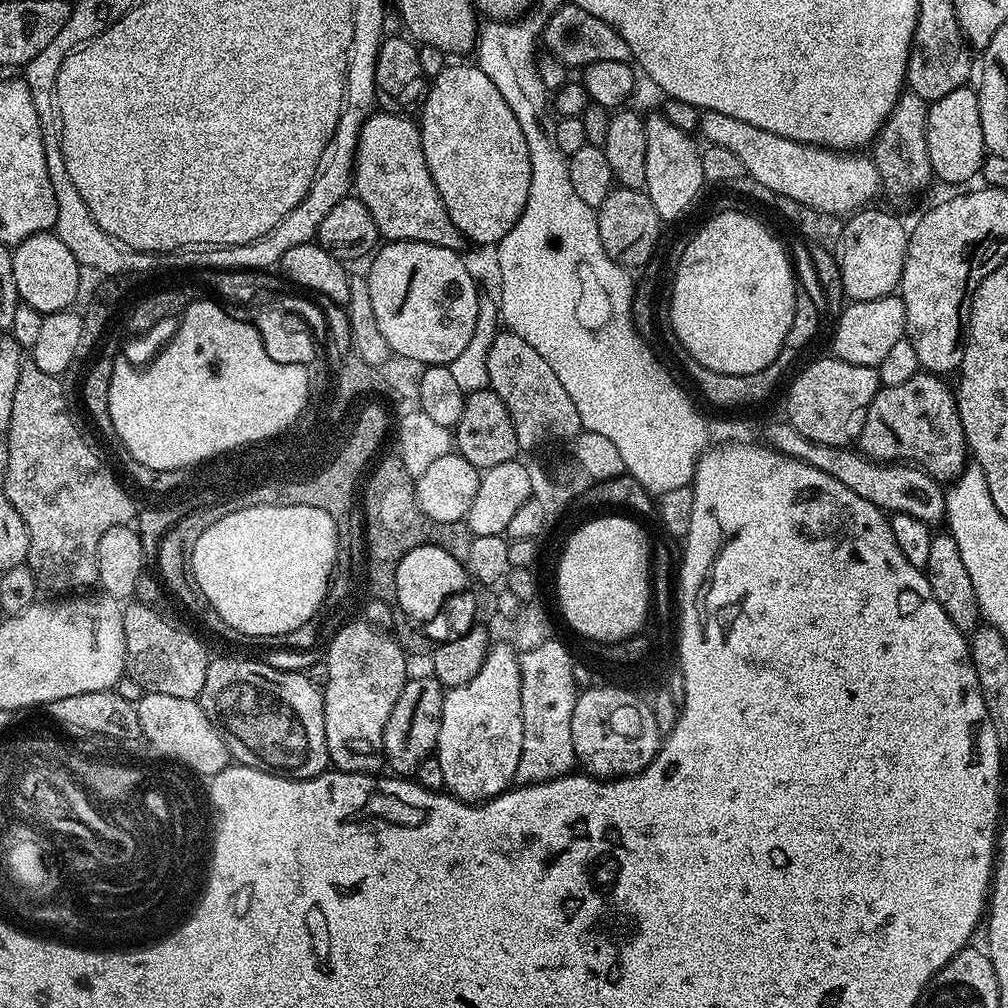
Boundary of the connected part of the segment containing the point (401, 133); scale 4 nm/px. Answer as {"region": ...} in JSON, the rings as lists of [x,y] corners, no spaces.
{"region":[[[373,111],[360,128],[356,167],[352,170],[354,195],[370,210],[374,226],[385,241],[420,241],[462,252],[468,241],[458,231],[442,202],[426,165],[419,123],[411,115]]]}

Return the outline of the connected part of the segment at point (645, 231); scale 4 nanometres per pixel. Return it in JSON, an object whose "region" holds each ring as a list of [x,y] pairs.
{"region":[[[613,187],[612,193],[602,202],[602,206],[596,209],[598,218],[598,234],[602,237],[602,246],[614,262],[618,262],[624,268],[637,270],[656,252],[656,243],[660,240],[660,227],[662,221],[658,210],[654,210],[654,202],[650,202],[648,193],[639,188]]]}

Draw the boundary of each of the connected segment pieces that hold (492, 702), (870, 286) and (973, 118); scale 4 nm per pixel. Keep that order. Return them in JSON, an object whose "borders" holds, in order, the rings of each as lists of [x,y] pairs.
{"borders":[[[[507,642],[493,643],[487,658],[482,662],[482,670],[457,688],[445,691],[444,705],[435,756],[442,762],[444,788],[457,800],[483,802],[493,800],[513,787],[518,770],[518,758],[522,758],[522,678],[520,658]]],[[[865,206],[844,220],[842,250],[838,253],[842,286],[849,301],[873,300],[891,296],[900,287],[902,266],[906,262],[909,229],[896,216],[877,206]]],[[[965,86],[946,94],[946,98],[931,101],[926,122],[926,150],[930,150],[932,175],[944,184],[964,184],[967,180],[976,180],[986,155],[982,138],[982,118],[980,117],[980,97],[977,89]]]]}

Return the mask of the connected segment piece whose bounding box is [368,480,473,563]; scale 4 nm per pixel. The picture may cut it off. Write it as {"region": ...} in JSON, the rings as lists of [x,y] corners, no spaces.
{"region":[[[372,480],[372,488],[368,488],[368,532],[372,532],[372,548],[380,548],[380,544],[384,544],[384,548],[392,548],[392,544],[396,544],[396,536],[400,536],[402,558],[418,546],[432,545],[446,551],[460,563],[468,560],[473,537],[467,521],[438,522],[422,511],[416,501],[415,484],[408,488],[408,484],[376,484],[376,480]]]}

